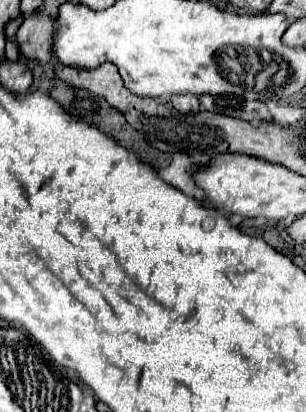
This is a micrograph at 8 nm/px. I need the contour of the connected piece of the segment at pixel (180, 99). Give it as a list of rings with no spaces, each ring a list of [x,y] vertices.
[[[174,94],[174,96],[170,96],[170,104],[182,114],[190,114],[190,112],[198,112],[200,110],[198,98],[190,96],[190,94]]]

